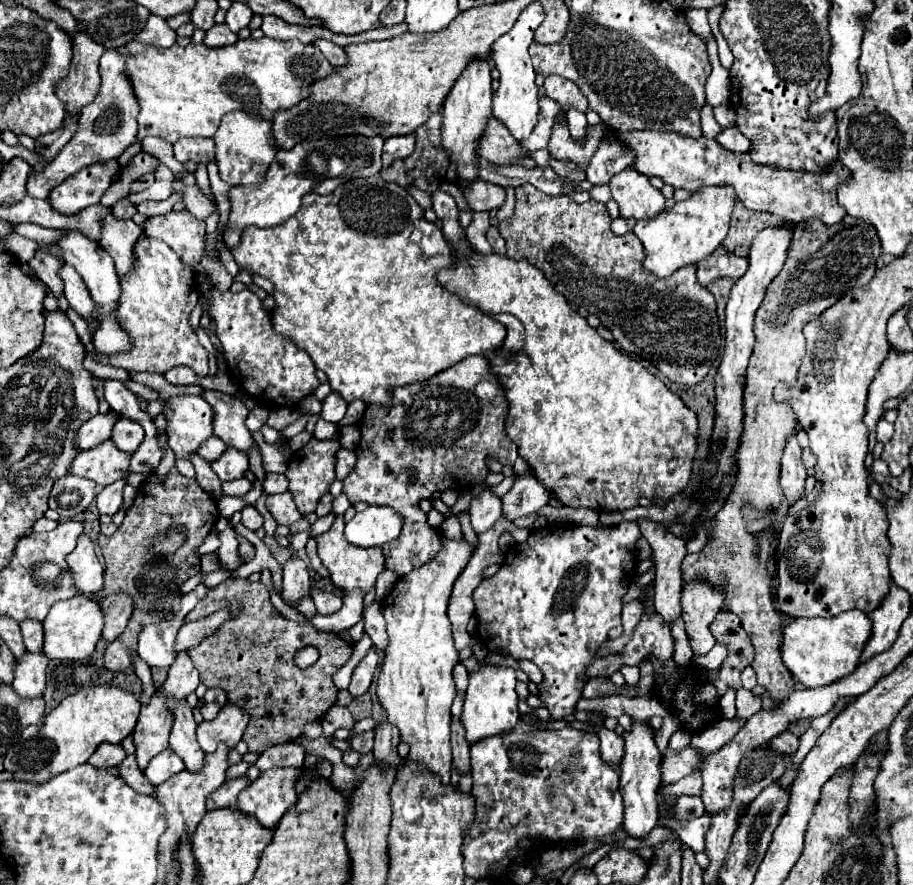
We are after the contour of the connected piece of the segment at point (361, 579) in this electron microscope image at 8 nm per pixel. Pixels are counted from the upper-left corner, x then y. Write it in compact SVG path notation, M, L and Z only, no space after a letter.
M336 515L336 521L332 525L330 531L326 531L324 535L318 535L316 537L316 543L318 543L318 555L322 559L322 563L326 565L326 569L330 571L330 579L334 583L334 587L338 587L344 595L354 591L354 589L362 589L364 593L368 593L370 589L376 587L376 579L378 575L386 569L386 557L382 553L382 549L376 549L376 547L356 547L356 545L350 545L344 535L342 535L342 529L344 529L344 517L342 515Z

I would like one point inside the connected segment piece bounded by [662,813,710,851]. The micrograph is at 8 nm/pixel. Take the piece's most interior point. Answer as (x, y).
(692, 832)

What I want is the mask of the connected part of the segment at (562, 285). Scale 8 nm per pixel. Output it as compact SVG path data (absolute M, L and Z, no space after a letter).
M526 183L516 187L514 217L508 221L500 221L500 235L508 245L506 255L510 259L526 259L530 265L540 269L546 279L558 289L558 293L562 293L570 303L586 307L588 313L596 315L602 325L612 331L614 339L622 345L624 351L652 361L660 369L660 373L664 373L674 383L700 383L722 349L714 297L708 293L708 289L698 285L694 265L678 269L668 279L656 279L654 275L646 273L642 269L644 249L640 239L634 237L634 233L616 237L610 229L610 223L612 219L606 213L606 203L602 201L590 199L586 203L576 203L570 197L546 195L534 185Z

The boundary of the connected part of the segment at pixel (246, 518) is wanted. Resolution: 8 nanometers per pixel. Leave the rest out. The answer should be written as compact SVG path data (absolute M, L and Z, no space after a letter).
M246 505L242 509L242 525L248 527L248 529L252 529L252 531L256 531L256 529L260 529L264 525L264 517L256 511L256 507Z

